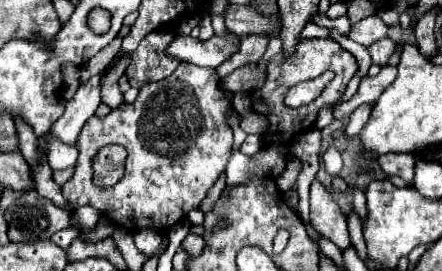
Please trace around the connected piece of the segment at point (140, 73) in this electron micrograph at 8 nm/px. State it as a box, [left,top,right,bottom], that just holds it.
[125,30,181,88]

